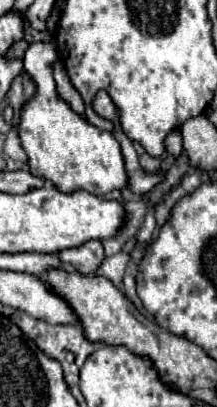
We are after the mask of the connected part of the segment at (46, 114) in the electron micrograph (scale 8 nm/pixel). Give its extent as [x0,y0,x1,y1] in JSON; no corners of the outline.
[19,42,127,196]

